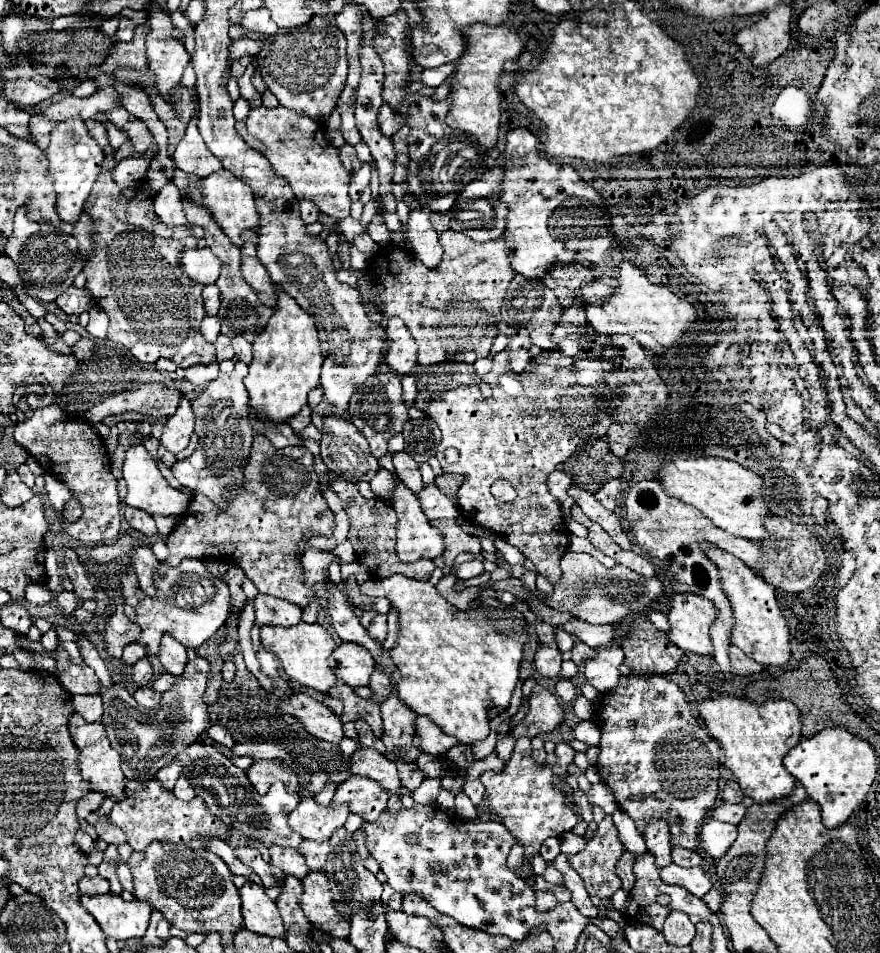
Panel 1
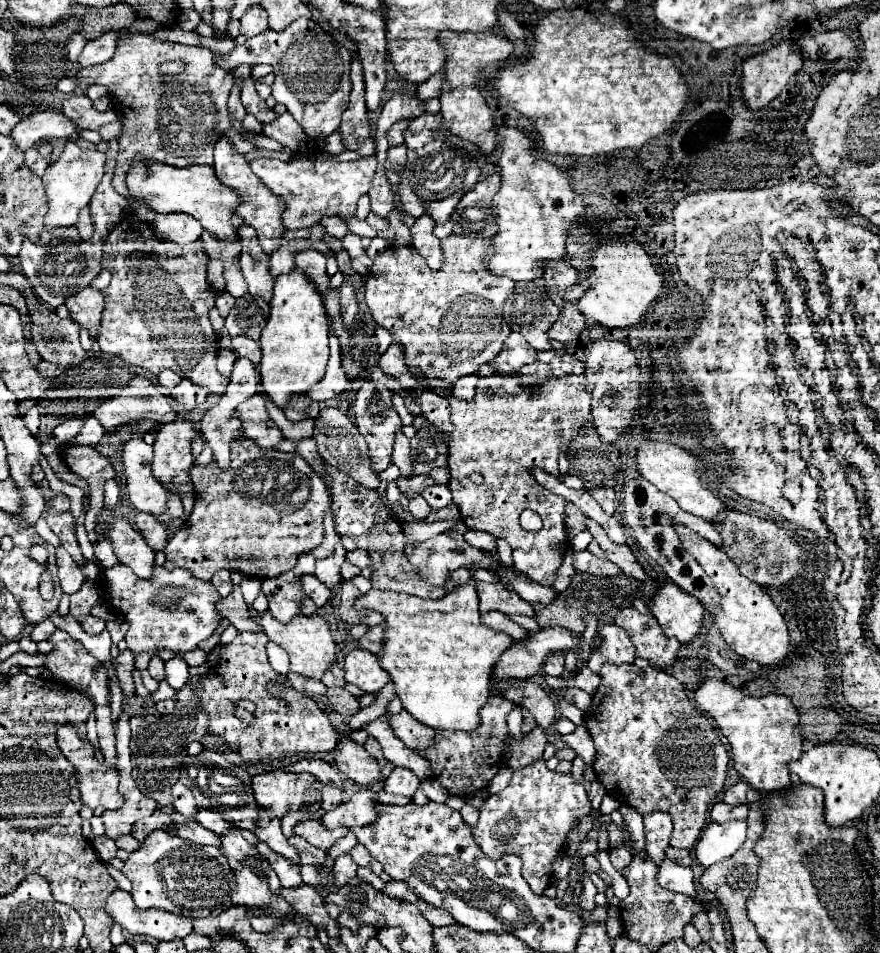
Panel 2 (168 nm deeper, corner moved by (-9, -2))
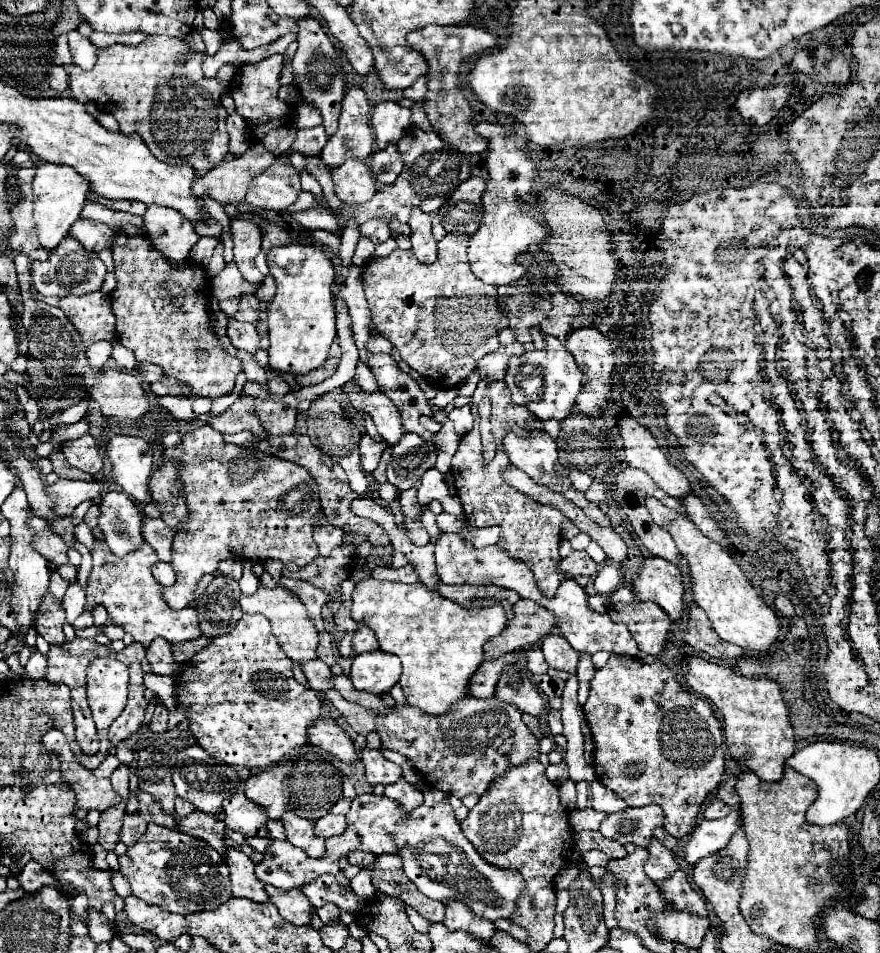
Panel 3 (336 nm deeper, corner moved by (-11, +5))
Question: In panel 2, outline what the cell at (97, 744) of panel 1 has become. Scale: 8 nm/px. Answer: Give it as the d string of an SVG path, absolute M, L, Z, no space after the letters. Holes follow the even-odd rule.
M62 724L56 730L56 742L60 752L66 756L66 760L74 766L76 772L76 780L78 780L78 790L80 790L80 800L82 804L86 804L88 808L110 808L116 810L124 804L124 796L118 792L118 772L106 766L100 766L94 758L94 748L90 742L84 742L76 736L76 728L72 724Z

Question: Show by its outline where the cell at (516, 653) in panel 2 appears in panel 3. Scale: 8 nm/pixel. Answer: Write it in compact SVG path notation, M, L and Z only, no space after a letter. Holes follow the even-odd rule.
M510 651L498 659L484 661L480 665L480 669L476 671L476 677L472 677L472 695L480 697L480 699L492 697L494 689L496 689L496 681L502 675L504 667L516 663L520 657L522 657L522 651Z

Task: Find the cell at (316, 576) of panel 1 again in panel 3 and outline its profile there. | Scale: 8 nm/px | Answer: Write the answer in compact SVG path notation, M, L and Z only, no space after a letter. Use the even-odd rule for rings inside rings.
M282 577L282 585L288 587L290 591L294 591L306 603L308 613L312 613L312 619L314 619L318 631L322 631L324 623L322 623L322 617L320 617L320 609L322 609L324 603L328 603L330 595L326 591L314 587L312 583L300 581L300 579L286 579L286 577Z

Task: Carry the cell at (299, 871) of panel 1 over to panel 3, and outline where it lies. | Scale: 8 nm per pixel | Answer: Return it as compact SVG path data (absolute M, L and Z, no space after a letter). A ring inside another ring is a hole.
M238 787L238 793L234 793L232 797L224 799L224 823L246 835L246 837L266 837L268 835L268 815L264 813L264 809L260 809L260 805L252 803L246 799L244 791Z

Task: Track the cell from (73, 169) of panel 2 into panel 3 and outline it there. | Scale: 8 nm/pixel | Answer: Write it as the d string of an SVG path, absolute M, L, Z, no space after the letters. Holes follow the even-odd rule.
M40 163L36 167L32 191L34 191L34 221L38 239L46 249L54 249L68 235L70 225L80 217L80 209L90 193L90 185L86 177L82 177L80 173L76 173L76 169L68 165Z

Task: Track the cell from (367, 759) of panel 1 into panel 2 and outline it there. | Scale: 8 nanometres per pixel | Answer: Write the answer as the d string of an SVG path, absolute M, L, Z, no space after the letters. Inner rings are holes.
M344 734L338 736L338 744L334 748L334 762L346 778L362 786L370 786L380 780L378 762L370 754L366 754L364 746L352 742Z

